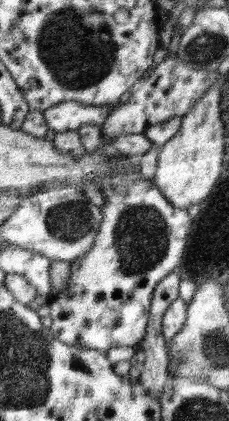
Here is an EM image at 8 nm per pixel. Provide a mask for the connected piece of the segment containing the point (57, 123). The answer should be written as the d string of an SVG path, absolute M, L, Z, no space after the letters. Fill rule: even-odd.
M76 101L56 103L43 111L47 127L57 132L75 130L86 124L102 125L113 111L113 105L92 106Z

